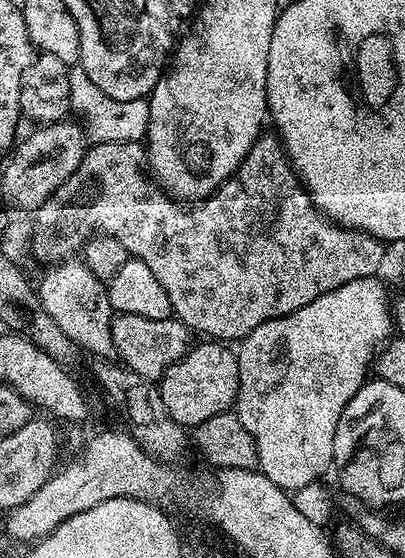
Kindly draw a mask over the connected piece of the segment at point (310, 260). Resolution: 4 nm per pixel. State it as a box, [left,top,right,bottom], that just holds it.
[31,135,384,343]

